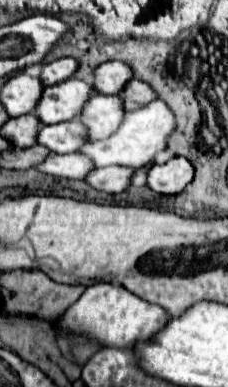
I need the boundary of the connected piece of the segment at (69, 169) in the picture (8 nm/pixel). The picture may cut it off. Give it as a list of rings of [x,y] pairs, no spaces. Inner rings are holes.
[[[53,153],[41,165],[37,165],[37,169],[43,173],[49,173],[53,177],[85,179],[95,169],[95,163],[83,153],[67,153],[67,155]]]

